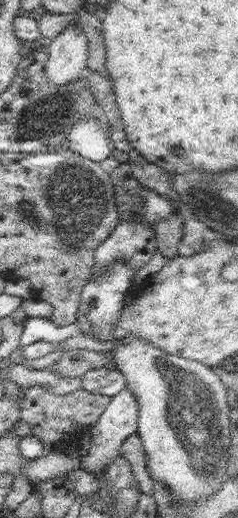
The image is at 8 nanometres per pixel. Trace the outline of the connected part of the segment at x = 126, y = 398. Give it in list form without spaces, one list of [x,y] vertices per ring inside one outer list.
[[[128,386],[123,387],[119,394],[110,398],[106,409],[99,415],[97,422],[92,426],[91,445],[87,450],[86,457],[82,457],[82,469],[92,473],[94,476],[101,476],[107,465],[115,457],[121,456],[121,446],[131,434],[137,432],[138,410],[139,405]]]

